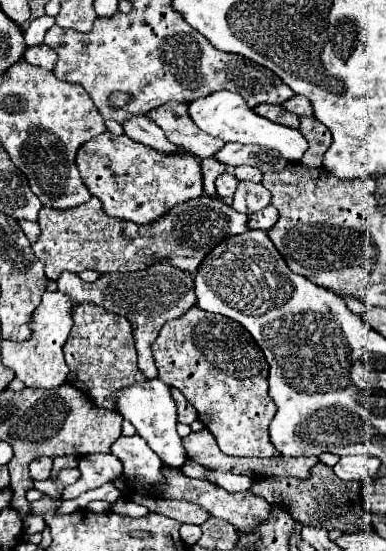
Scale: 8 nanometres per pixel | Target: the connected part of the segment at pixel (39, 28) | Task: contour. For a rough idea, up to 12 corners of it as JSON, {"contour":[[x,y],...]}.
{"contour":[[41,16],[24,33],[27,46],[43,43],[45,30],[55,24],[53,16]]}

